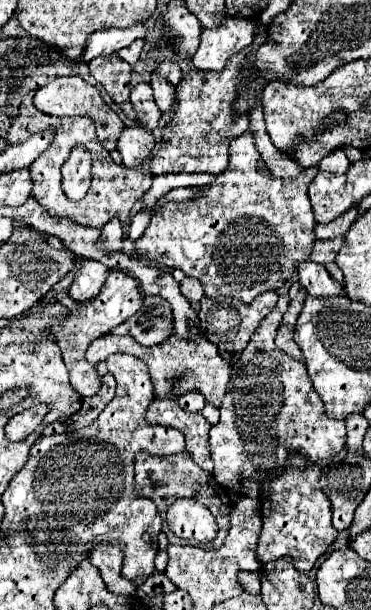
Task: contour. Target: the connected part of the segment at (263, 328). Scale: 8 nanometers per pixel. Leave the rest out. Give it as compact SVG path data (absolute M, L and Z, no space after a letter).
M279 296L277 306L261 320L261 326L255 330L239 362L233 366L223 404L219 408L221 418L215 426L211 426L211 432L209 432L209 448L211 448L211 458L215 462L213 478L217 480L219 486L235 488L239 494L247 494L253 498L259 494L261 480L283 468L289 450L301 450L311 462L317 462L337 454L345 446L345 422L329 418L325 414L323 402L311 384L305 364L289 358L283 350L277 350L273 342L277 326L281 324L281 318L287 306L289 306L289 298Z

